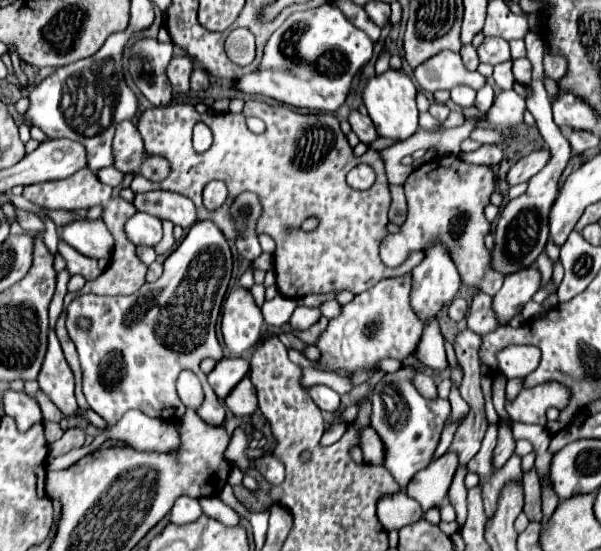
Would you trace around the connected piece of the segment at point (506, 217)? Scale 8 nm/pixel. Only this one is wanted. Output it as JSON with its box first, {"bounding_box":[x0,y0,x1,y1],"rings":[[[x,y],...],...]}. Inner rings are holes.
{"bounding_box":[492,32,570,274],"rings":[[[528,32],[526,38],[526,50],[528,50],[528,58],[532,60],[532,64],[536,64],[536,70],[532,72],[532,96],[526,100],[526,108],[530,110],[530,114],[536,120],[536,126],[540,130],[540,136],[544,138],[546,146],[552,152],[550,162],[546,164],[546,168],[542,172],[538,172],[536,176],[530,178],[528,182],[528,190],[510,200],[504,210],[500,212],[500,218],[496,222],[496,230],[494,230],[494,252],[492,252],[492,266],[496,270],[500,270],[502,274],[510,274],[516,272],[520,268],[526,268],[530,264],[534,264],[536,256],[542,252],[542,248],[546,246],[548,240],[548,208],[552,208],[552,200],[556,200],[556,192],[560,188],[560,176],[566,168],[566,164],[570,162],[570,142],[562,136],[562,132],[558,130],[558,126],[552,120],[552,104],[548,100],[548,92],[544,88],[544,68],[542,68],[542,58],[544,58],[544,44],[538,32]]]}

